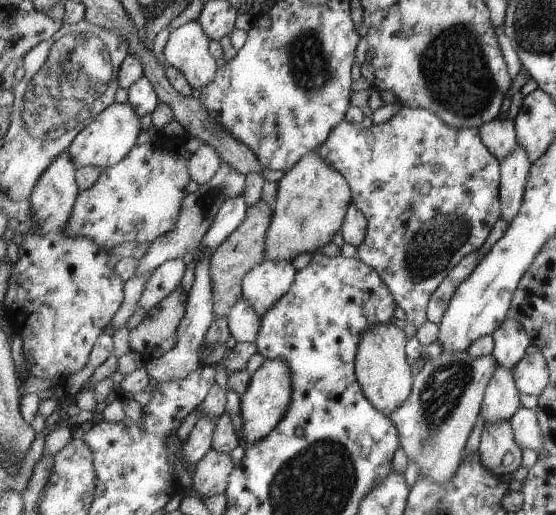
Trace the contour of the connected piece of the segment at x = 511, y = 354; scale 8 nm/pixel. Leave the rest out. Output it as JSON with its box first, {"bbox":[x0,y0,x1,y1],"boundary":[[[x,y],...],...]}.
{"bbox":[492,319,533,370],"boundary":[[[516,319],[504,321],[492,336],[494,340],[492,355],[500,366],[508,370],[513,370],[526,356],[528,348],[533,345],[532,336]]]}

